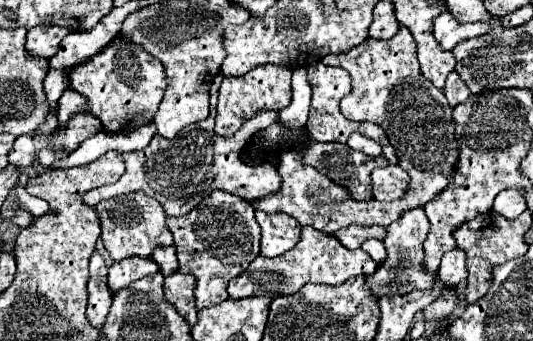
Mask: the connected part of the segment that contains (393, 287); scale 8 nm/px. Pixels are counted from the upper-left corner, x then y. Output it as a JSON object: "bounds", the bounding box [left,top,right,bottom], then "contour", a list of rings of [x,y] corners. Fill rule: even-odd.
{"bounds":[366,209,436,297],"contour":[[[412,209],[406,211],[398,221],[390,223],[386,227],[386,251],[388,257],[382,265],[378,265],[378,271],[370,277],[366,277],[368,287],[372,289],[372,293],[376,297],[382,295],[396,295],[396,293],[410,293],[410,291],[422,291],[422,289],[430,289],[436,283],[436,275],[428,275],[422,271],[422,263],[424,263],[424,251],[422,245],[426,241],[426,233],[428,233],[428,219],[426,213],[422,209]]]}

